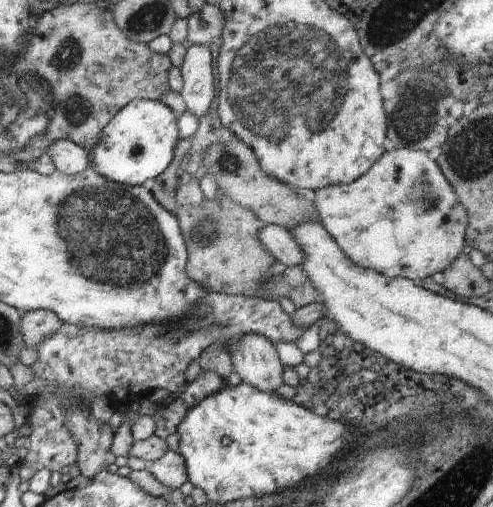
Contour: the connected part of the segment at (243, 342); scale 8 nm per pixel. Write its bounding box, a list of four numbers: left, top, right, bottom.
[229,334,284,392]

